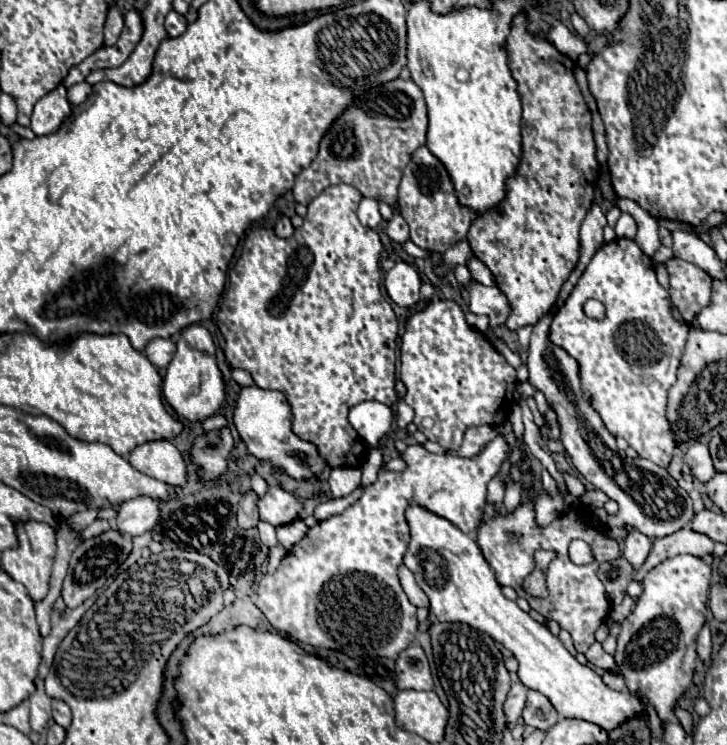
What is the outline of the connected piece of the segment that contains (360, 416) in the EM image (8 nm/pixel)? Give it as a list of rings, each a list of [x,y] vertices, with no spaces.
[[[361,402],[349,410],[349,422],[367,448],[373,448],[391,430],[393,410],[381,402]]]

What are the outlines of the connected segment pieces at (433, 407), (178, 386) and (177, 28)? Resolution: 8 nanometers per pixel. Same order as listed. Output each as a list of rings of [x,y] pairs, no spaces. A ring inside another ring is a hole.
[[[435,300],[421,312],[415,312],[401,337],[401,380],[407,386],[405,402],[415,410],[413,422],[443,448],[459,448],[469,426],[503,424],[515,402],[515,368],[493,348],[493,344],[473,330],[461,306],[453,300]],[[431,418],[431,430],[423,420]]]
[[[191,324],[177,340],[177,352],[163,380],[163,396],[171,408],[187,420],[205,420],[213,416],[225,398],[225,381],[217,360],[211,332],[201,324]]]
[[[171,10],[167,16],[165,16],[165,30],[167,30],[167,34],[169,36],[181,36],[183,32],[185,32],[185,28],[187,28],[187,20],[185,20],[185,16],[181,16],[181,14],[177,14],[175,10]]]

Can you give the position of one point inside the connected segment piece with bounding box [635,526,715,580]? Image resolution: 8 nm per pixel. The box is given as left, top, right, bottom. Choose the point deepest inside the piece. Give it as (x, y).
(683, 541)

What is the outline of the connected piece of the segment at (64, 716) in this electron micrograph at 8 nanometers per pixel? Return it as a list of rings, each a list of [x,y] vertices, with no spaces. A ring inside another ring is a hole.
[[[53,698],[53,720],[63,728],[67,728],[71,724],[71,710],[63,700]]]

